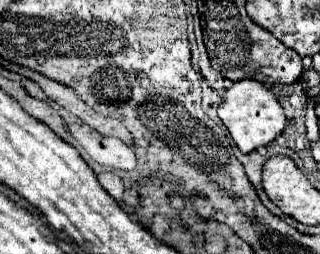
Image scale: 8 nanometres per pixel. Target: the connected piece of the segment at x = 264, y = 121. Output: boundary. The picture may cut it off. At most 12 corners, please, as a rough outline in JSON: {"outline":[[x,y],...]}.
{"outline":[[265,84],[227,88],[217,114],[245,154],[283,132],[283,108]]}

